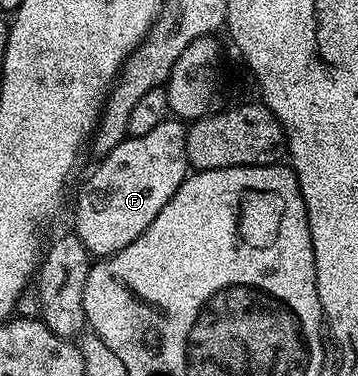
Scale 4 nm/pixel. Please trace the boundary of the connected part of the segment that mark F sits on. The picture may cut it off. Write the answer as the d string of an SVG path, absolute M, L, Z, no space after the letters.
M167 118L148 134L132 136L121 140L111 152L105 153L98 164L98 169L86 180L82 193L78 196L78 205L74 208L73 231L80 238L86 251L94 258L115 256L124 246L136 242L140 234L152 226L152 218L164 210L164 206L176 194L178 187L188 175L186 163L186 129L187 125L177 118Z

